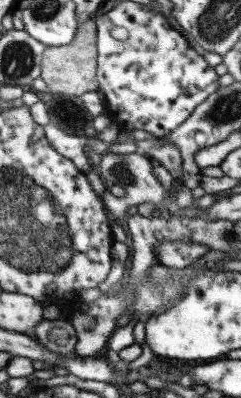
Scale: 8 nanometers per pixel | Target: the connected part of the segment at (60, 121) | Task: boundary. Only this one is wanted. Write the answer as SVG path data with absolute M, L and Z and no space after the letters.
M93 19L79 22L69 44L45 47L40 60L40 76L47 86L46 92L37 92L37 99L47 109L49 123L65 134L79 137L96 137L92 128L92 116L87 112L80 96L83 92L96 91L96 26Z

